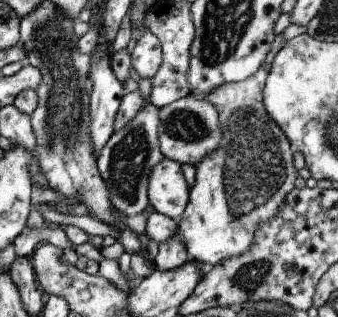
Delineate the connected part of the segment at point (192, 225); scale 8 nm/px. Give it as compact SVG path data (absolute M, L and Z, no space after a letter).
M278 34L272 42L270 53L256 73L244 81L223 83L203 98L216 107L221 125L221 138L218 147L195 165L195 182L189 189L188 205L177 227L178 238L186 246L190 259L204 264L205 268L214 267L223 262L223 259L244 253L252 243L257 225L274 217L284 198L295 188L294 181L298 177L298 170L292 163L291 143L284 130L270 117L263 102L263 89L272 62L286 42L284 36Z

